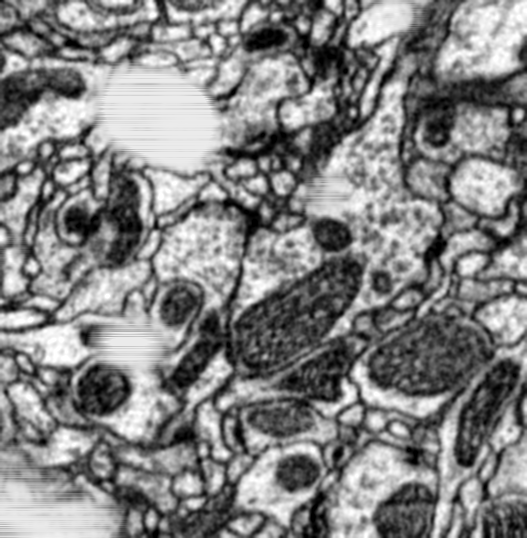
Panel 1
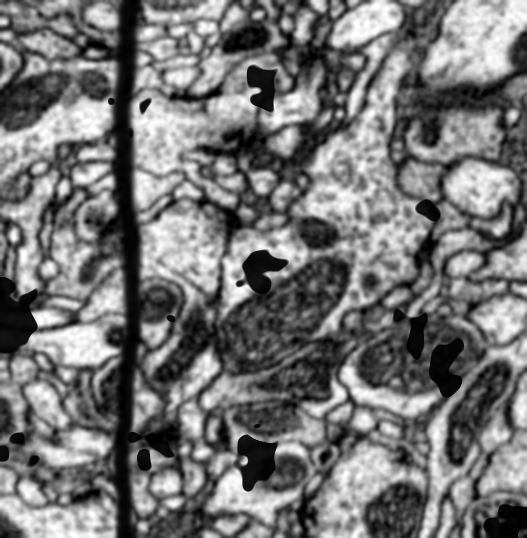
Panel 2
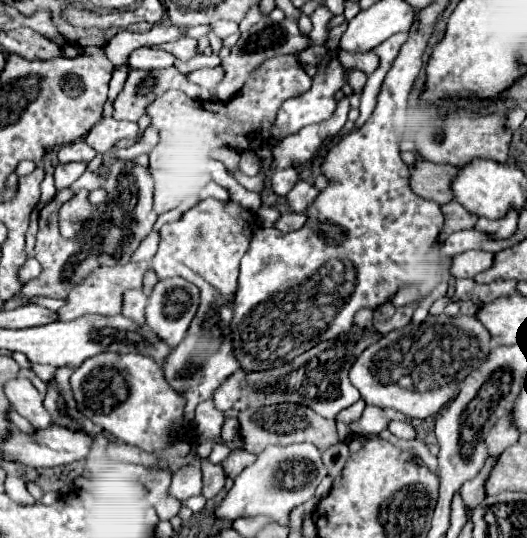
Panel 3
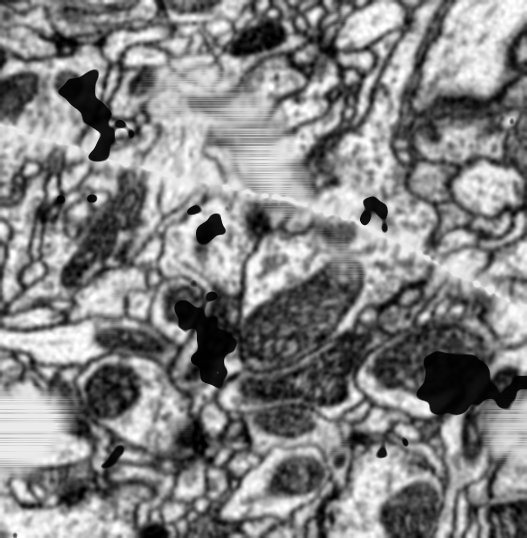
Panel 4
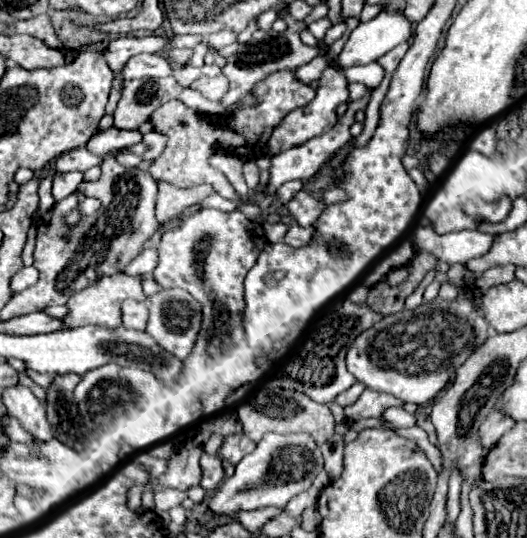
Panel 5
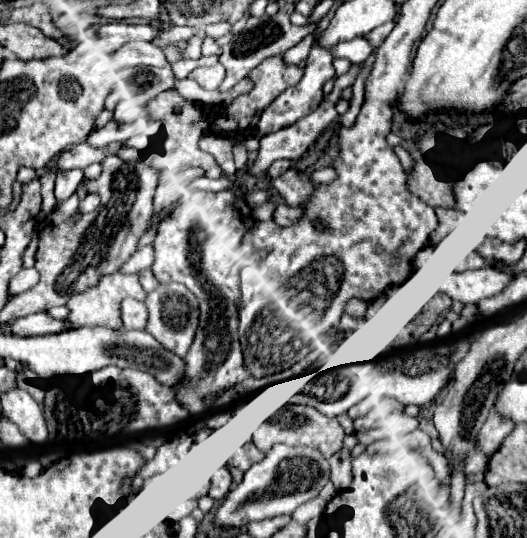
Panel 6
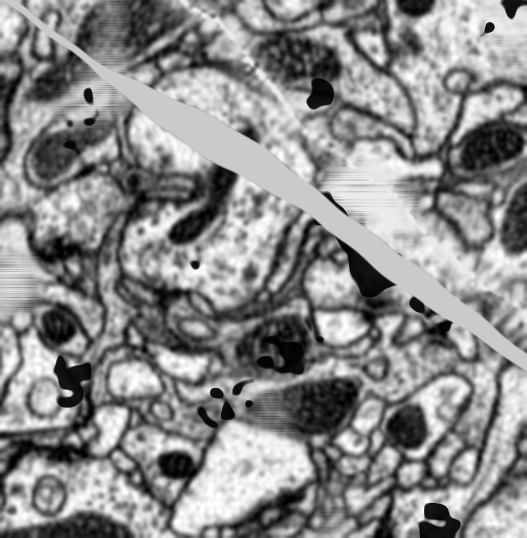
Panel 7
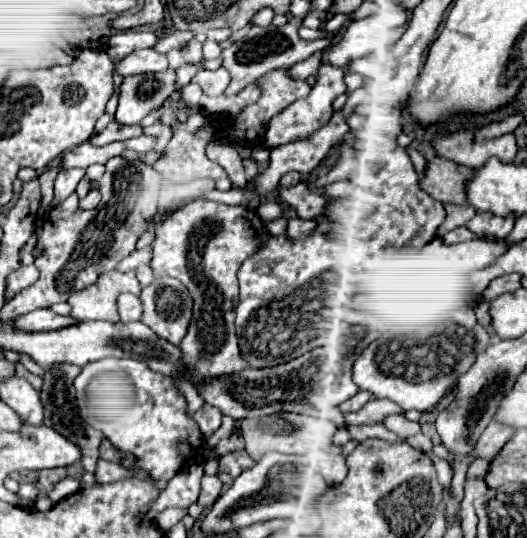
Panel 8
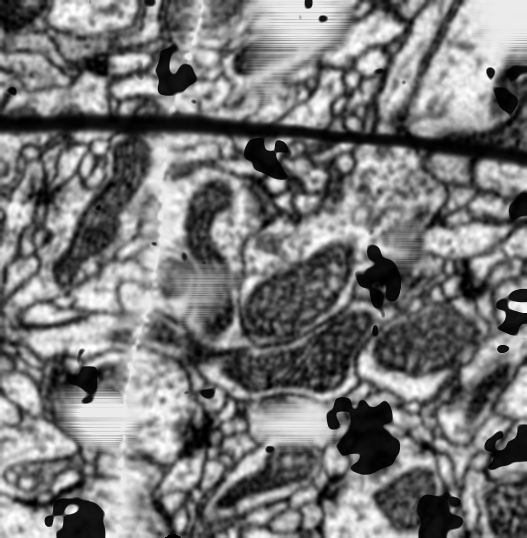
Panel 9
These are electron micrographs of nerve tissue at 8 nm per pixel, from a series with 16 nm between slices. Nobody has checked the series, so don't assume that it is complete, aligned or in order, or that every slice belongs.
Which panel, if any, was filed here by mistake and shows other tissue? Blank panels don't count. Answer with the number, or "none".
7

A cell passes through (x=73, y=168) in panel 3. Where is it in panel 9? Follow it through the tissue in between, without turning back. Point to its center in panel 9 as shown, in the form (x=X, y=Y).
(x=70, y=160)

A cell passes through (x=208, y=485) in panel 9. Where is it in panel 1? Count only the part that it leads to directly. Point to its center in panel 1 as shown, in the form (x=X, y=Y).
(x=215, y=473)

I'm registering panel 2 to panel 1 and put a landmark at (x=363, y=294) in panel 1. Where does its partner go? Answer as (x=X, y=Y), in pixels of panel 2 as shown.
(x=352, y=294)

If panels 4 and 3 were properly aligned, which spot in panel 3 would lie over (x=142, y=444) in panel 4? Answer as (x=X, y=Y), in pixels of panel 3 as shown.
(x=137, y=442)

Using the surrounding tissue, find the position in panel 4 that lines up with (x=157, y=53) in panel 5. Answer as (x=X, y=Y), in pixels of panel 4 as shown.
(x=153, y=42)

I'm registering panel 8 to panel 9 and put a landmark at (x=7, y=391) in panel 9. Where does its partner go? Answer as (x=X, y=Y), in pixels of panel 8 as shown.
(x=6, y=396)

